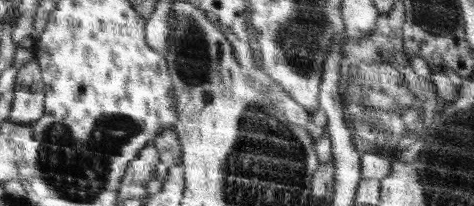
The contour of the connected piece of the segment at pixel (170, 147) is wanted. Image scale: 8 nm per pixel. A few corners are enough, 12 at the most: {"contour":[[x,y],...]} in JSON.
{"contour":[[162,128],[152,143],[160,159],[153,176],[181,164],[181,144],[173,128]]}

